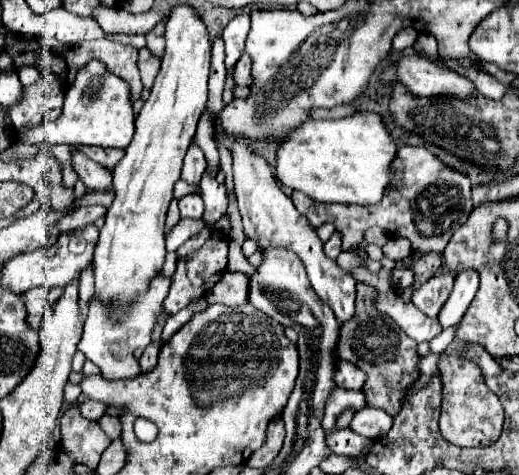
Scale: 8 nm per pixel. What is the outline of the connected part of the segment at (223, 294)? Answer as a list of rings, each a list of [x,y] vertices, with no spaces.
[[[225,272],[221,280],[207,292],[207,302],[223,304],[223,306],[239,306],[247,304],[247,292],[249,292],[249,276],[243,272]]]

